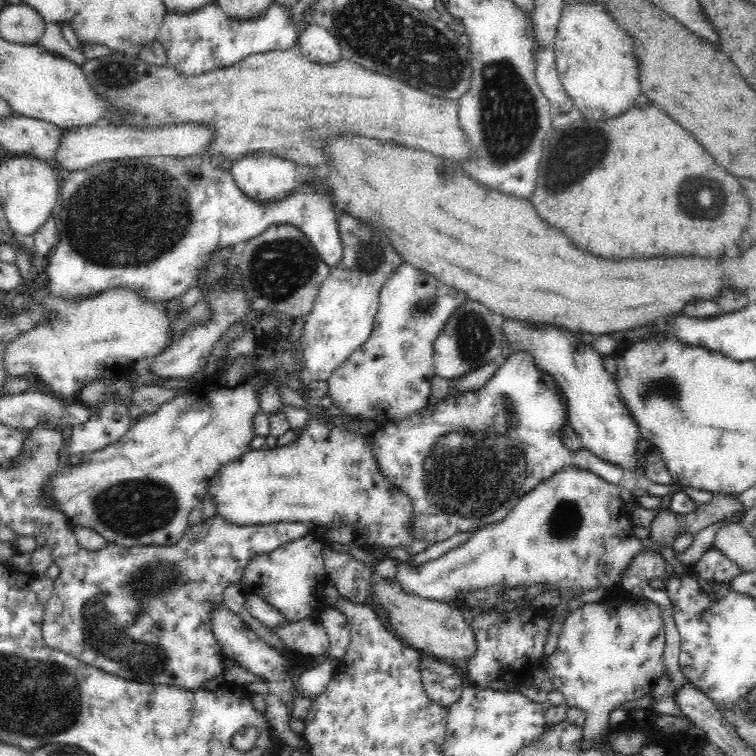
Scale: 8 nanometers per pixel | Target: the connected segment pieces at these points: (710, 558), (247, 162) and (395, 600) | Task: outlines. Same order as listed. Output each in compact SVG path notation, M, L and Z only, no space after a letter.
M714 546L707 549L693 567L699 578L719 583L728 583L741 573L738 563L728 559Z
M260 153L262 155L244 155L232 163L231 177L240 191L260 203L290 195L298 186L295 182L296 164L276 155Z
M382 578L378 584L369 586L372 593L372 605L382 607L388 617L388 624L396 631L396 636L411 648L416 648L423 655L432 654L432 658L442 660L467 660L475 656L477 650L476 635L472 627L464 622L463 612L453 603L420 599L415 595L402 593L395 581Z

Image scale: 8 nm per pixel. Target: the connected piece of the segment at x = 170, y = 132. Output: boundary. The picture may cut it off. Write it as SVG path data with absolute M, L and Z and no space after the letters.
M204 124L165 125L155 129L132 128L128 125L93 125L64 130L61 144L51 162L62 174L84 171L104 161L138 157L198 157L213 146L213 128Z

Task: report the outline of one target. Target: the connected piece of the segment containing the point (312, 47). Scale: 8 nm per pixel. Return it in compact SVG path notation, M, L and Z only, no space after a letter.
M316 23L308 24L298 35L296 46L312 64L332 64L342 59L340 45L335 36Z

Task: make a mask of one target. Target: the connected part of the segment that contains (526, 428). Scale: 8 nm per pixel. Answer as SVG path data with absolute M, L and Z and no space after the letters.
M514 350L514 353L498 366L494 376L482 388L477 389L476 392L468 390L468 392L460 392L460 394L450 394L429 408L420 408L420 412L408 416L406 420L394 420L393 422L386 423L381 429L370 434L367 444L371 448L371 455L375 456L375 463L379 465L382 476L394 488L409 496L412 503L411 533L413 534L413 540L424 540L428 545L432 545L436 544L436 542L442 542L442 540L448 540L454 534L473 532L488 524L500 522L524 495L527 495L535 486L542 483L544 479L550 478L555 472L564 467L574 465L580 467L580 469L589 470L600 478L603 478L606 482L618 485L618 482L624 476L624 469L620 465L608 463L608 461L604 461L604 459L600 459L600 457L590 454L590 452L584 449L581 452L570 451L563 443L563 437L562 435L560 436L560 432L556 432L552 436L546 436L546 432L540 430L540 424L536 420L536 390L552 390L550 386L552 388L555 387L554 379L550 375L540 372L539 368L536 368L532 355L527 352Z

